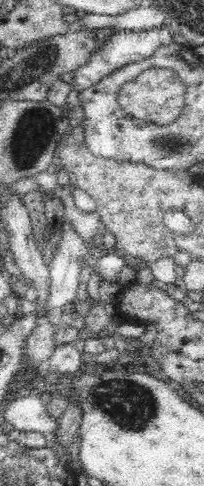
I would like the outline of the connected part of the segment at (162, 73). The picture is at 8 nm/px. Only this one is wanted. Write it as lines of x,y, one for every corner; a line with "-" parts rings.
151,68
121,88
118,96
119,107
134,119
147,120
157,126
167,126
179,118
185,108
185,88
175,71
167,68

